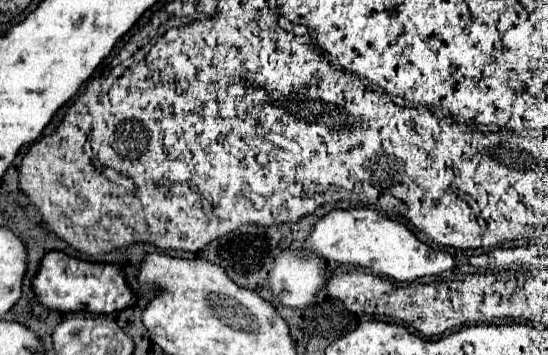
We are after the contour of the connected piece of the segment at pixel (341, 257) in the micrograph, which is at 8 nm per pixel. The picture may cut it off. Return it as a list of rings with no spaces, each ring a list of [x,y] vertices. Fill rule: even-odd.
[[[366,206],[351,207],[350,211],[334,209],[322,217],[304,243],[304,251],[316,253],[326,261],[364,267],[374,275],[386,275],[400,283],[412,283],[426,275],[440,275],[454,267],[454,259],[446,251],[418,241],[406,225]]]

